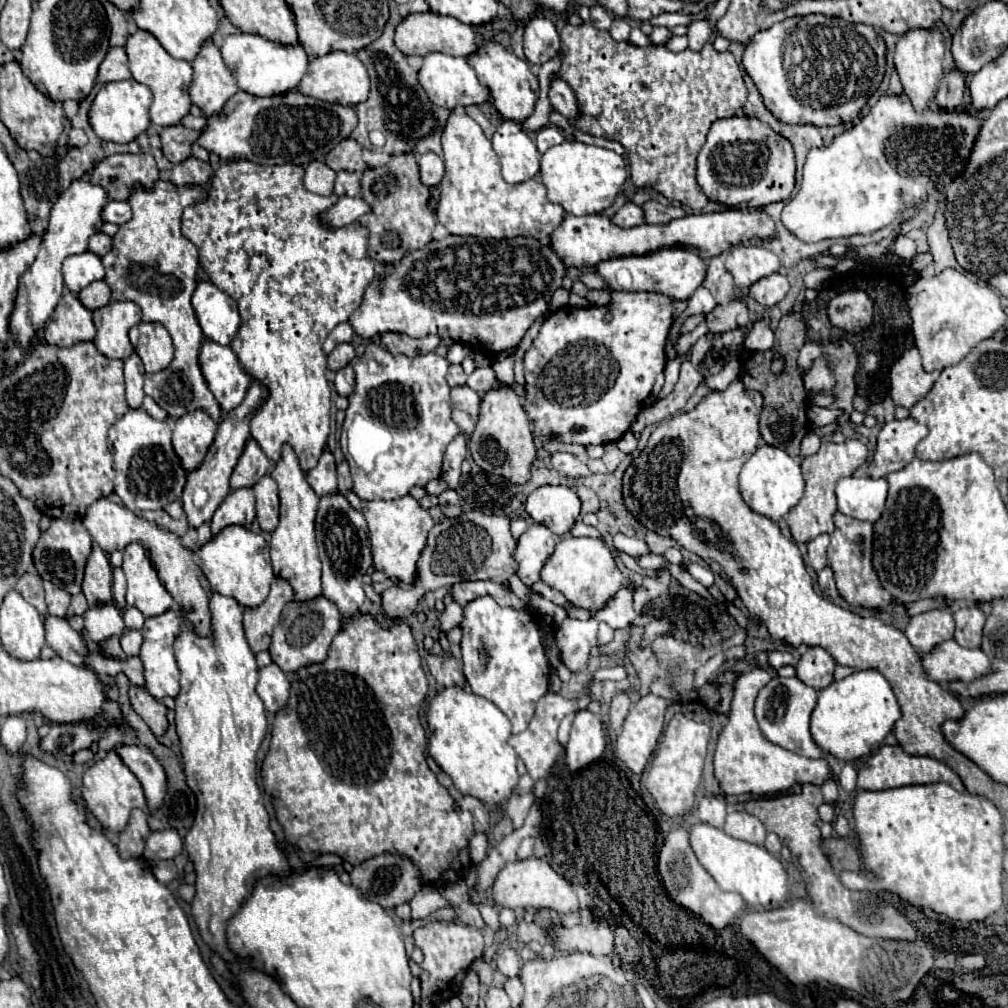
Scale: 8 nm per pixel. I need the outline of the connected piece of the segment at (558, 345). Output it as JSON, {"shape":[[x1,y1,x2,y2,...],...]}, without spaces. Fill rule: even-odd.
{"shape":[[611,292,611,306,589,306,589,308,573,308,573,306,565,306,555,310,541,326,537,338,533,340,531,348,525,352,523,356,523,372,525,372,525,402,523,408,531,420,531,430,533,436,541,438,541,440,555,440,561,444,609,444,609,442,617,442,635,422,637,414,643,408,645,398,649,398,655,378,659,372,663,372,665,368,665,340,669,336,669,328,673,324,673,300,669,300,663,294,655,294,655,292],[605,314,611,314,611,320,605,320],[573,426,581,426,581,432,571,432]]}

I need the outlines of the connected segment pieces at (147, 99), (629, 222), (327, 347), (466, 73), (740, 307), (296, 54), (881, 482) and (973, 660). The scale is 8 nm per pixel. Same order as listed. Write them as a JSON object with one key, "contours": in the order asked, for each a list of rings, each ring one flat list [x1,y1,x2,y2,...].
{"contours":[[[133,78,121,82,109,82,97,92,95,100,89,106,89,124,101,140,127,144,147,130,151,122,149,106,151,106,151,90,147,90,147,86,135,82]],[[627,202,613,218,611,218,617,226,625,226,625,228,631,228,631,226,639,226,645,222,645,214,643,214,643,208,633,204,633,202]],[[349,322,337,324,337,326,329,332,329,336,327,336,327,340,325,340,325,344,323,344,323,352,329,354,337,344,341,344,341,342,351,342,351,340,353,340,353,328,349,326]],[[431,52,423,56,423,64,417,72,419,86,427,92,429,100,437,106,443,106,447,110,453,110,457,106,471,106,471,104,481,104,489,100,489,90,477,80,475,70,469,66,467,58,455,58,449,54,441,52]],[[731,300,725,306,715,306,713,312,709,312,705,318,711,332,723,334,723,332,741,328,749,322,747,304,743,300]],[[245,32,225,36,225,42,221,46,221,58,235,76,239,90,255,96,283,94,283,90,295,90,295,86,299,84,309,66,309,58,299,44,293,46,279,44,259,34,245,34]],[[841,478,837,482,837,508,857,520,875,522,879,520,887,498,885,478]],[[945,640,931,648,931,652,921,654,921,666,929,680,933,682,971,682,991,672,991,662,983,650,969,650,959,646,955,640]]]}

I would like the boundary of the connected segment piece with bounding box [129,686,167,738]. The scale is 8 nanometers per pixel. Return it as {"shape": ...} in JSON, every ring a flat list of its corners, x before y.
{"shape":[[131,686,129,690,129,698,131,698,131,706,133,710,145,720,145,724,151,728,151,732,159,738,165,734,167,730,167,708,157,702,151,694,147,694,145,688,139,686]]}

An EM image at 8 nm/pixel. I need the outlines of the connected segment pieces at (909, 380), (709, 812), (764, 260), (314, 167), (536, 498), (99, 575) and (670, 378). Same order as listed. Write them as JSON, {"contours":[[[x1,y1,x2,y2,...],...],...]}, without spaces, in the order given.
{"contours":[[[917,348,907,350,899,362,891,368,891,400,895,406,913,408,935,384,937,372,927,374,921,366]],[[705,796,701,798,699,802,699,808,697,808,697,818,705,824,711,824,715,828,723,828,725,824,725,800,723,798,717,798,717,796]],[[735,248,729,252,725,268,735,276,735,284,739,288,749,288,759,278,775,274,779,270,779,258,765,248]],[[311,162,305,168,305,178,303,184,309,192,313,194,321,194,321,196,329,196,333,194,333,184,335,184,335,172,323,164,323,162]],[[541,486,533,490,525,502,527,514,557,536,571,530,579,516,579,508,579,496,567,486]],[[93,544,93,552,87,560,85,580,81,588,91,608,99,604,109,604,113,598,111,596,111,564,107,554,97,544]],[[677,354,675,360,671,360,671,362,667,364,667,368,665,368,665,386,663,386,663,390,661,390,663,396,667,396,667,394,673,390,673,386,675,386,675,382,677,382,677,376,679,376,679,366,681,366,683,360,685,360,685,356]]]}

